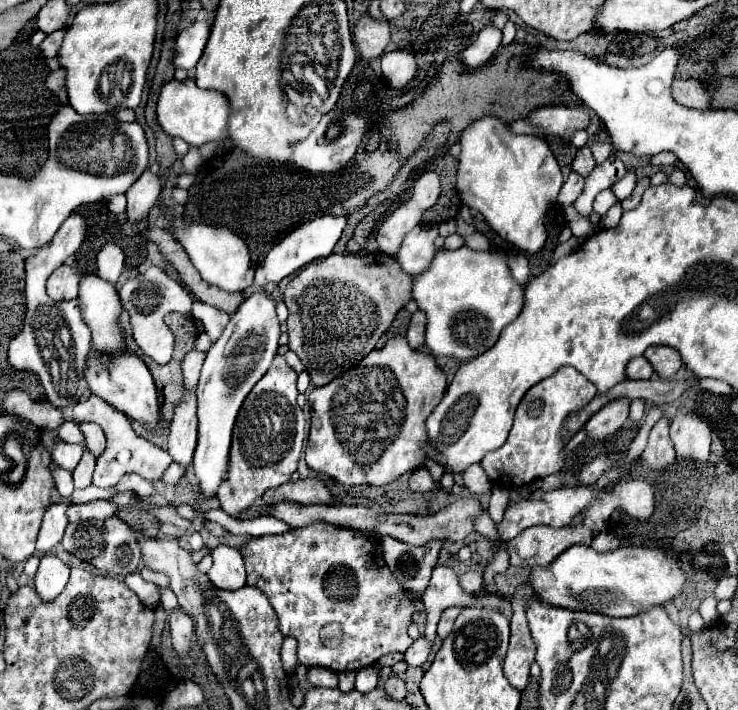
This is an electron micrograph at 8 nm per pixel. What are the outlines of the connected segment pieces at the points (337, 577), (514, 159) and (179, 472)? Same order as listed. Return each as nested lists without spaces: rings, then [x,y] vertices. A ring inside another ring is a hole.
[[[312,523],[308,527],[302,527],[302,529],[292,529],[284,535],[262,535],[258,539],[248,539],[244,543],[244,547],[240,549],[242,555],[244,555],[244,563],[246,563],[246,573],[248,573],[248,579],[246,579],[246,585],[252,585],[252,587],[258,587],[270,601],[270,605],[274,607],[278,619],[280,619],[280,631],[282,635],[290,635],[290,637],[296,637],[298,639],[298,663],[300,665],[306,665],[306,667],[326,667],[326,669],[332,669],[336,673],[342,673],[342,671],[358,671],[358,669],[364,669],[364,667],[370,667],[374,665],[382,655],[388,655],[388,653],[394,653],[394,651],[400,651],[404,653],[410,645],[412,645],[412,639],[408,637],[408,627],[412,623],[412,615],[416,611],[414,607],[414,599],[410,599],[410,593],[394,579],[394,575],[390,573],[390,569],[386,567],[384,559],[382,559],[382,545],[380,541],[376,539],[370,539],[366,535],[360,535],[352,529],[340,529],[340,527],[334,527],[330,523]],[[344,579],[362,579],[362,581],[372,581],[372,583],[356,583],[356,585],[350,585],[350,595],[346,593],[346,601],[344,599]]]
[[[496,117],[474,121],[460,137],[458,195],[464,205],[478,209],[488,225],[514,247],[538,253],[546,243],[546,211],[556,203],[564,183],[560,165],[548,143],[534,135],[512,135]]]
[[[172,463],[172,467],[170,467],[170,469],[164,473],[164,477],[162,477],[162,483],[166,483],[166,485],[178,483],[184,475],[186,475],[186,469],[184,469],[182,465],[178,465],[178,463]]]

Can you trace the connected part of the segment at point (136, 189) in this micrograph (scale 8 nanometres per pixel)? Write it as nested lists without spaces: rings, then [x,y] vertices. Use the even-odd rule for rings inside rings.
[[[144,171],[132,183],[132,187],[126,191],[126,197],[128,197],[128,211],[126,211],[128,219],[130,221],[144,219],[160,197],[160,179],[158,179],[158,175],[150,173],[150,171]]]

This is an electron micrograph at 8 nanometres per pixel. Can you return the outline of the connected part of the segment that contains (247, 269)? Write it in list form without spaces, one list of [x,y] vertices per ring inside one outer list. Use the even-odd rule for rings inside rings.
[[[190,223],[184,225],[184,229],[176,229],[176,233],[180,235],[180,243],[190,255],[194,267],[210,285],[216,285],[226,291],[244,291],[254,283],[255,268],[252,267],[249,248],[230,229]]]

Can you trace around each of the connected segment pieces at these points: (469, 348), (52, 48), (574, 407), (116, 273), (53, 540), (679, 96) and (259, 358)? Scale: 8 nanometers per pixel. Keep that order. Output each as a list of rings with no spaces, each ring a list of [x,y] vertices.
[[[464,245],[454,251],[436,251],[430,267],[422,271],[422,275],[414,277],[412,299],[418,303],[418,309],[426,315],[426,345],[430,353],[434,357],[456,357],[460,361],[466,361],[488,351],[498,341],[500,331],[518,317],[524,305],[524,289],[510,275],[504,255],[490,251],[474,251]]]
[[[60,29],[60,31],[54,31],[54,33],[46,35],[46,39],[44,39],[44,41],[42,41],[42,45],[40,45],[42,55],[44,55],[46,59],[54,59],[54,57],[56,57],[56,53],[58,53],[58,49],[60,49],[62,39],[64,39],[64,29]]]
[[[560,367],[558,373],[550,375],[548,379],[542,379],[532,389],[528,389],[528,393],[524,395],[524,399],[516,409],[514,427],[506,443],[500,449],[490,451],[480,463],[484,471],[490,475],[492,483],[498,487],[512,489],[512,487],[530,485],[536,479],[544,479],[546,475],[558,473],[568,461],[562,457],[562,451],[566,447],[560,435],[562,421],[570,411],[578,411],[586,403],[590,403],[596,391],[598,389],[594,387],[594,383],[590,383],[574,367]]]
[[[106,243],[98,253],[98,275],[116,287],[124,267],[124,253],[116,243]]]
[[[68,501],[52,505],[42,521],[40,533],[38,533],[38,541],[36,541],[36,549],[40,553],[46,553],[48,549],[52,549],[54,545],[58,545],[62,541],[64,529],[68,525],[68,517],[66,517],[66,509],[70,507]]]
[[[674,79],[672,95],[684,107],[710,109],[710,93],[698,79]]]
[[[266,291],[252,293],[232,315],[222,337],[206,353],[198,383],[198,447],[194,453],[194,469],[198,477],[198,487],[206,497],[216,495],[218,485],[228,471],[228,451],[232,427],[238,409],[250,389],[268,371],[276,351],[278,351],[280,323],[276,317],[276,301],[270,299]]]

